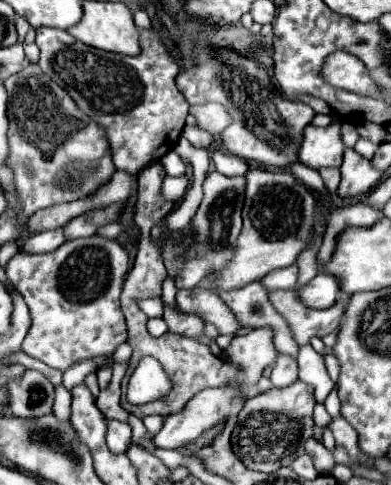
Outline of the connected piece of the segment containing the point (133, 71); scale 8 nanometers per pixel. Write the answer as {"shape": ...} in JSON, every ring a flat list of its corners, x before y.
{"shape":[[37,28,35,40,41,50,37,62,41,70,107,130,115,168,127,174,139,174,157,158,163,158,165,152,173,150,189,112,187,100,175,86,179,64,165,48,161,34,155,28,143,28,139,34,141,54,137,56,107,54,77,42,69,32,57,28]]}

